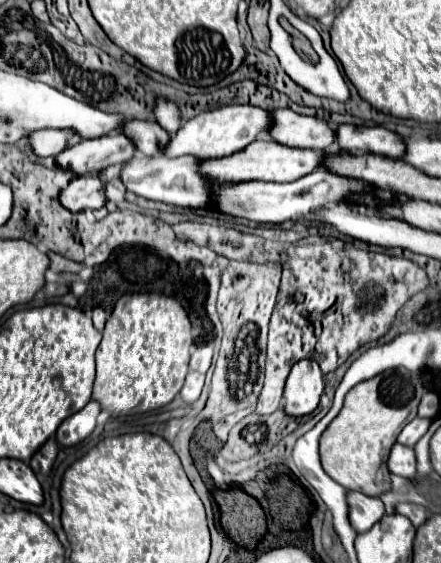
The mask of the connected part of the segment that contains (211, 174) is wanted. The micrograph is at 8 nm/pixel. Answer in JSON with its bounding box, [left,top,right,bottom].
[200,139,322,185]

